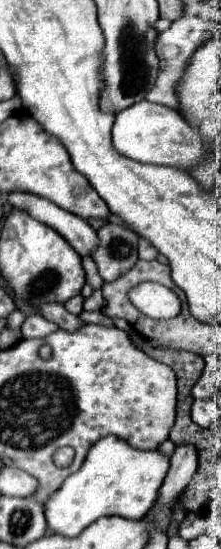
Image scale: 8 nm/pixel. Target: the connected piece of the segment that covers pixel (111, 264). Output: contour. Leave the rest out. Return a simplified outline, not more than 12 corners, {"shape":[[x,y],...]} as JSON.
{"shape":[[106,223],[90,253],[104,283],[138,261],[138,237]]}

